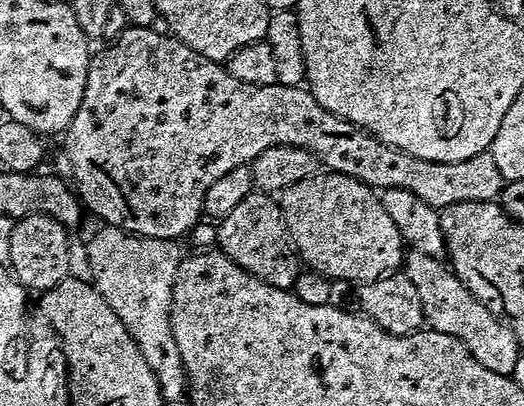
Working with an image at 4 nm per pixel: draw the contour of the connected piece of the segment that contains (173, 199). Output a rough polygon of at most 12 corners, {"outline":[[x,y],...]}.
{"outline":[[129,25],[63,134],[82,206],[168,241],[211,183],[303,147],[438,211],[497,201],[487,151],[419,159],[308,88],[239,83]]}

